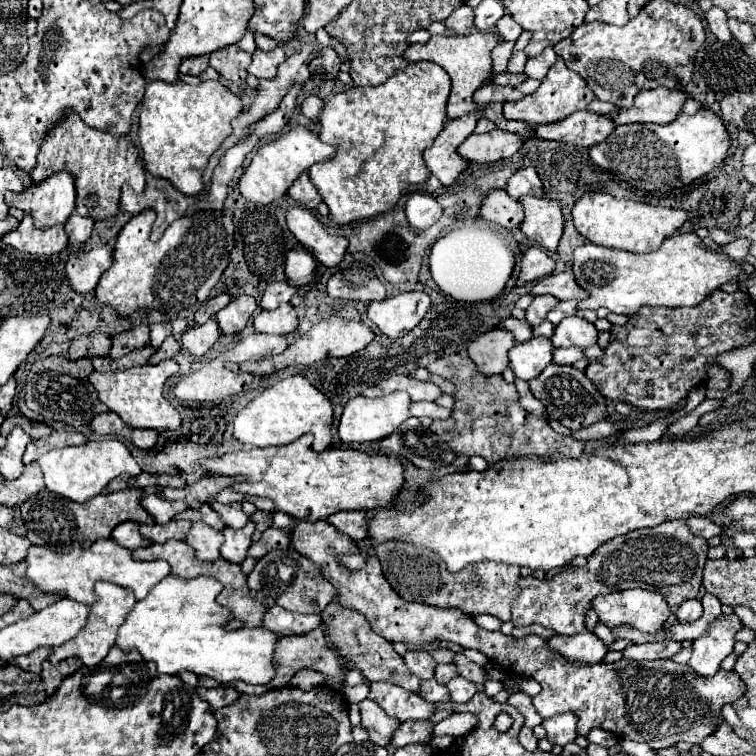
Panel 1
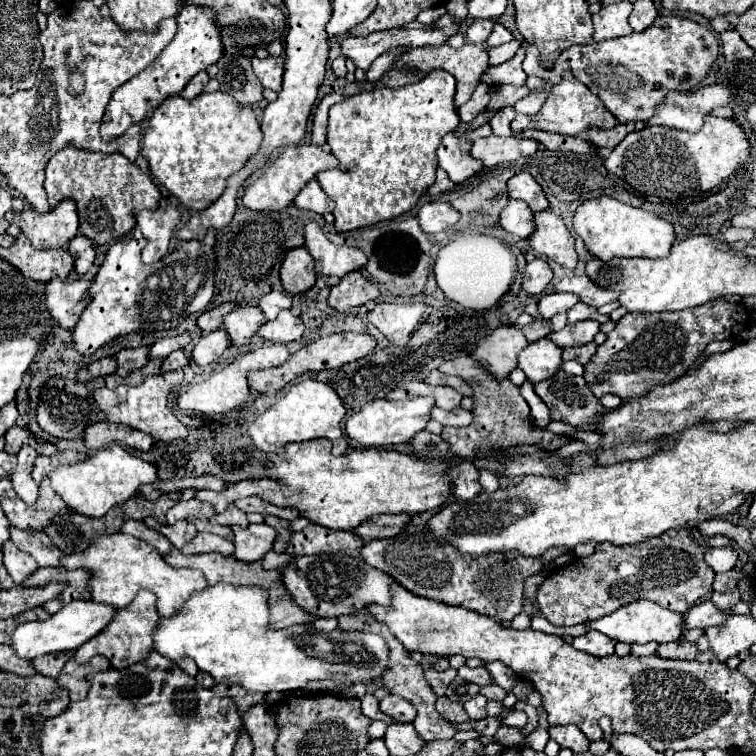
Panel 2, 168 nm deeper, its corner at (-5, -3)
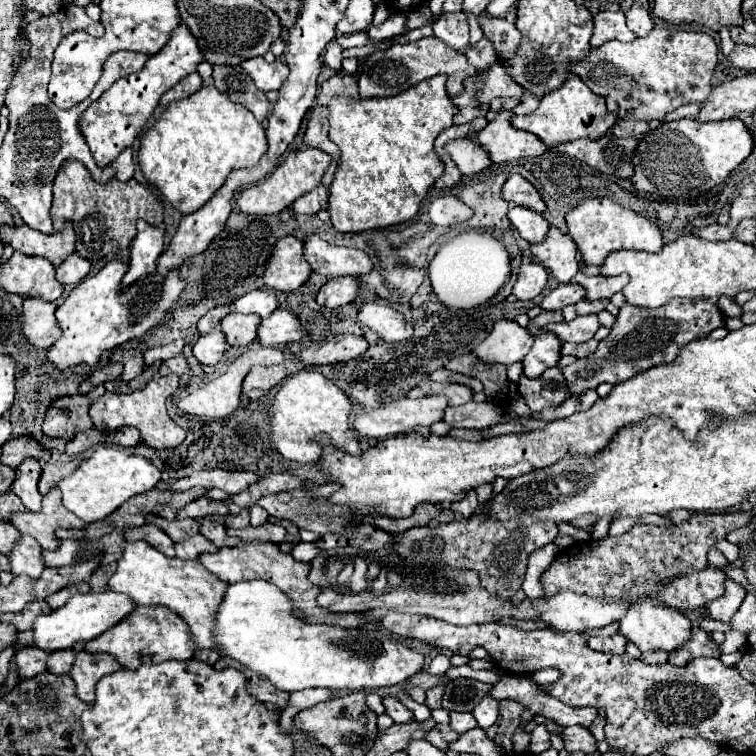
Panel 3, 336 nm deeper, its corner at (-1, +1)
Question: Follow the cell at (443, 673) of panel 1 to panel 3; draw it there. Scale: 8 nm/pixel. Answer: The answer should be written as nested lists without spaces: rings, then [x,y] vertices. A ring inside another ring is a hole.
[[[455,678],[445,686],[443,708],[449,712],[473,712],[473,708],[489,696],[493,684],[471,678]]]

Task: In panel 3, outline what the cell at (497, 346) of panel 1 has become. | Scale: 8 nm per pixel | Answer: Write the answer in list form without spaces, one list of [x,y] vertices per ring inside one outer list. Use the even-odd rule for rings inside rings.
[[[499,320],[491,334],[475,348],[475,354],[487,364],[513,364],[527,356],[535,336],[513,320]]]

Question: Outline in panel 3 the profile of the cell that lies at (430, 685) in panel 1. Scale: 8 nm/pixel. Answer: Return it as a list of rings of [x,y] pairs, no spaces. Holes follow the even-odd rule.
[[[451,712],[451,728],[457,732],[457,734],[465,734],[467,730],[473,730],[477,728],[477,720],[473,714],[465,714],[465,712]]]

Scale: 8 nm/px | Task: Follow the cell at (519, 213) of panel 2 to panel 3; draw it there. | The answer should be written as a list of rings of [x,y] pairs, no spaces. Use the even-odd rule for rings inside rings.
[[[513,206],[507,216],[509,216],[513,228],[529,244],[539,244],[541,240],[545,240],[549,224],[547,224],[547,220],[539,212],[533,212],[533,210],[521,208],[521,206]]]

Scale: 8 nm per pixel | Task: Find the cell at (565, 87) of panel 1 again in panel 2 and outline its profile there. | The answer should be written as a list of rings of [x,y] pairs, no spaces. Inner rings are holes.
[[[565,72],[561,82],[551,90],[547,102],[543,108],[529,116],[529,114],[517,114],[515,120],[511,122],[513,130],[523,130],[523,128],[535,128],[535,130],[545,130],[545,132],[557,132],[565,136],[583,136],[589,126],[597,128],[613,128],[617,124],[617,118],[601,104],[601,100],[585,86],[581,84],[571,72]]]

